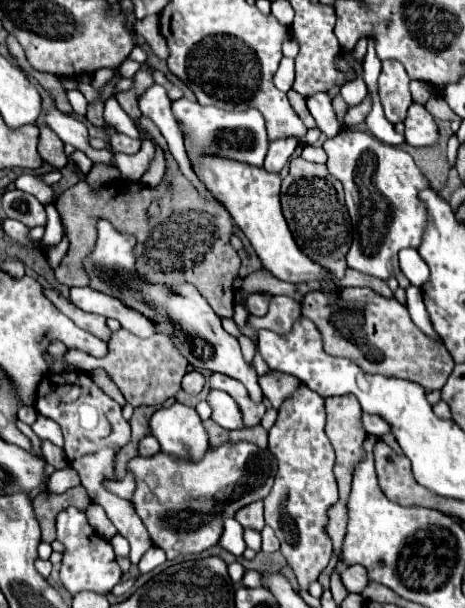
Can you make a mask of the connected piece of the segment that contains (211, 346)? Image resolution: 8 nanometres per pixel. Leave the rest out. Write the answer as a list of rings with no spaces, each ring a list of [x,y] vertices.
[[[98,219],[96,229],[98,229],[98,241],[92,253],[82,261],[82,269],[90,279],[88,285],[94,291],[106,293],[122,301],[128,309],[134,309],[144,317],[148,317],[150,321],[154,321],[156,333],[170,333],[174,337],[178,351],[188,359],[190,365],[194,365],[196,369],[206,369],[212,373],[218,371],[232,379],[238,379],[248,389],[250,399],[254,403],[260,403],[264,395],[258,385],[258,375],[254,371],[254,365],[246,365],[236,337],[224,331],[220,317],[196,291],[196,287],[190,283],[168,287],[164,283],[148,283],[146,279],[140,279],[136,271],[136,257],[134,257],[136,237],[128,233],[120,233],[106,219]]]

